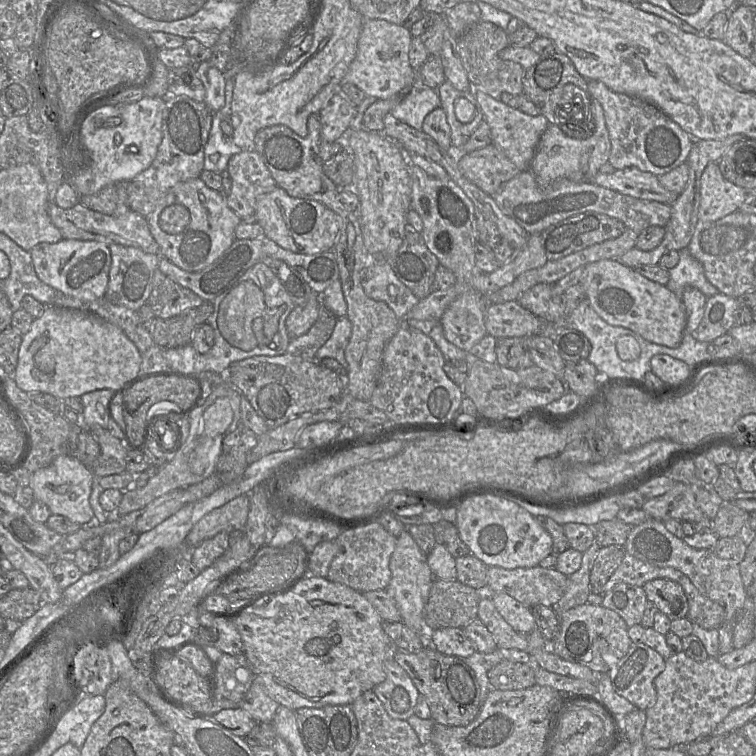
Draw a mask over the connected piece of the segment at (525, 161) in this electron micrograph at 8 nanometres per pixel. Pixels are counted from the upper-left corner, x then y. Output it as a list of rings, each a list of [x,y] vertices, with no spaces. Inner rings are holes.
[[[474,90],[474,93],[483,111],[483,120],[487,122],[491,130],[492,143],[496,145],[520,171],[528,170],[535,156],[539,140],[549,124],[548,120],[542,114],[531,116],[518,108],[512,108],[499,99],[495,99],[480,90]]]

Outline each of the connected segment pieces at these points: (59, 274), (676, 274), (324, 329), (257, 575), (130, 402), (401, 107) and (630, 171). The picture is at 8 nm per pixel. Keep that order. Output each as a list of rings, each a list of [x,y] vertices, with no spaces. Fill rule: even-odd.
[[[62,239],[50,244],[40,243],[30,251],[38,278],[58,292],[80,299],[92,301],[104,297],[111,266],[109,246],[98,241]]]
[[[686,249],[679,251],[679,262],[670,270],[666,287],[681,297],[686,288],[696,288],[706,298],[718,294],[718,289],[706,278],[702,264]]]
[[[323,304],[314,325],[302,336],[291,338],[287,353],[299,356],[307,361],[316,361],[316,352],[331,337],[337,317]]]
[[[292,542],[266,549],[258,555],[255,565],[250,570],[227,581],[222,586],[220,594],[230,600],[247,600],[259,592],[283,586],[305,571],[309,566],[309,560],[310,553],[303,546]]]
[[[155,376],[136,383],[123,394],[123,416],[126,425],[124,440],[135,446],[144,443],[148,431],[146,417],[152,405],[169,401],[180,409],[185,409],[196,401],[198,393],[198,384],[189,378]]]
[[[416,82],[409,93],[390,111],[403,123],[416,130],[421,130],[425,117],[441,106],[437,89],[420,85]]]
[[[636,167],[618,169],[613,173],[598,172],[590,182],[624,195],[668,205],[678,197],[660,184],[658,176]]]

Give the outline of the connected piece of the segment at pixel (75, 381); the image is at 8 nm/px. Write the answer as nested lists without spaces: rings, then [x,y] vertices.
[[[46,306],[43,314],[33,320],[29,331],[22,336],[13,379],[27,393],[45,392],[64,400],[95,390],[118,390],[137,376],[141,362],[137,346],[118,326],[90,312]]]

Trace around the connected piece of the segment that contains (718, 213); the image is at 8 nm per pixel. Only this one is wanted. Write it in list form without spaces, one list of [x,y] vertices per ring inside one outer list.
[[[709,163],[700,179],[698,220],[716,221],[739,210],[747,193],[723,177],[718,163]]]

